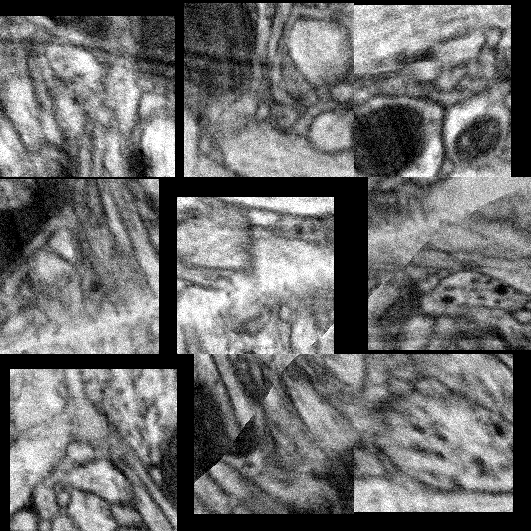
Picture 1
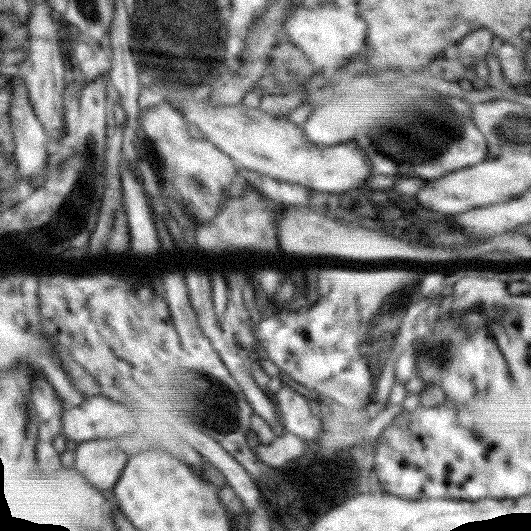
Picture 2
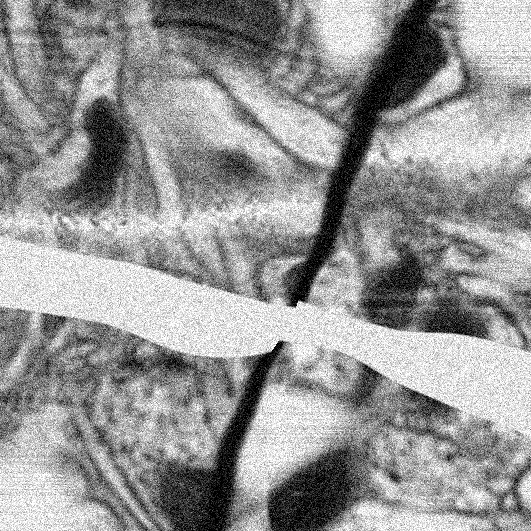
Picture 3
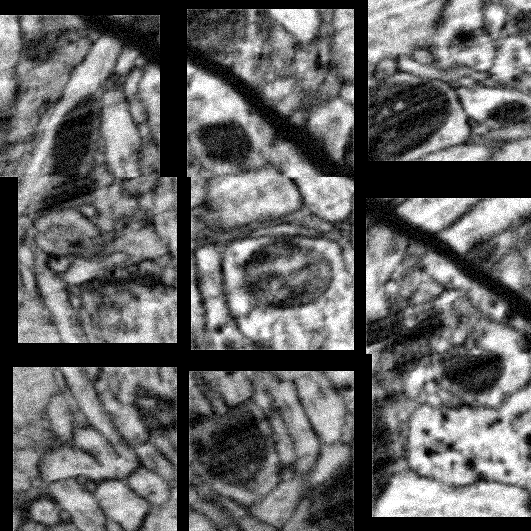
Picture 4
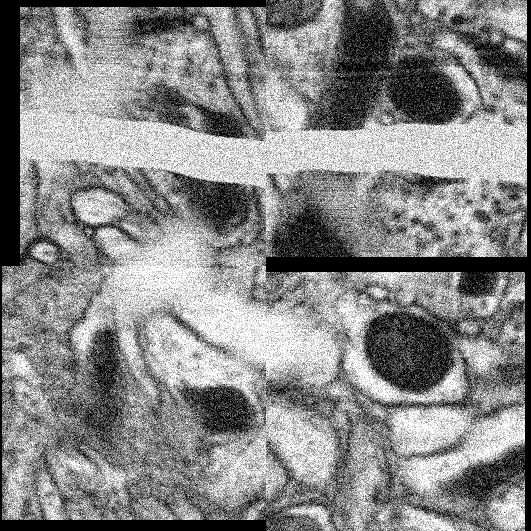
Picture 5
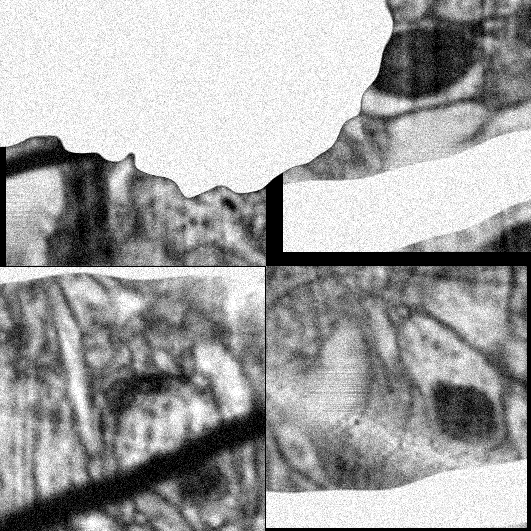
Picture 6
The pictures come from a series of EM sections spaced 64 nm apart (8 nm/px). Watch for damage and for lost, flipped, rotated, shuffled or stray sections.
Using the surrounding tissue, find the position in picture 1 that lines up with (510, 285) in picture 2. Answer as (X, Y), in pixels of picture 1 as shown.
(516, 313)

